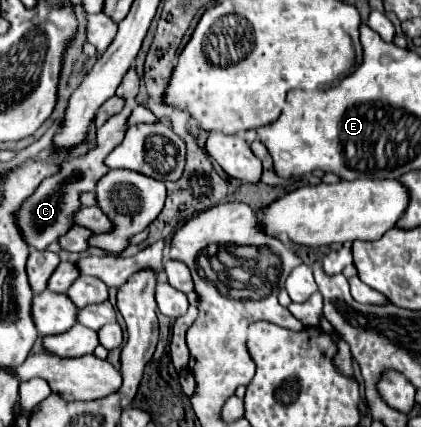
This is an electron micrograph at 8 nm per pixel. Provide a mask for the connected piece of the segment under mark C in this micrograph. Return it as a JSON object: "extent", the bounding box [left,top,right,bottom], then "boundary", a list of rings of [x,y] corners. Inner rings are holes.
{"extent":[16,103,132,251],"boundary":[[[128,103],[118,115],[110,117],[98,129],[102,141],[98,141],[98,145],[90,149],[90,153],[62,161],[58,173],[46,177],[46,181],[42,181],[42,185],[38,185],[38,189],[20,205],[20,209],[16,211],[16,225],[22,233],[22,239],[28,243],[28,247],[36,251],[44,251],[50,243],[58,241],[58,237],[62,237],[62,233],[66,233],[74,225],[74,213],[82,205],[80,195],[86,191],[94,191],[94,185],[100,181],[100,177],[108,173],[108,167],[104,165],[104,157],[122,141],[128,129],[130,113],[132,113],[132,103]]]}

